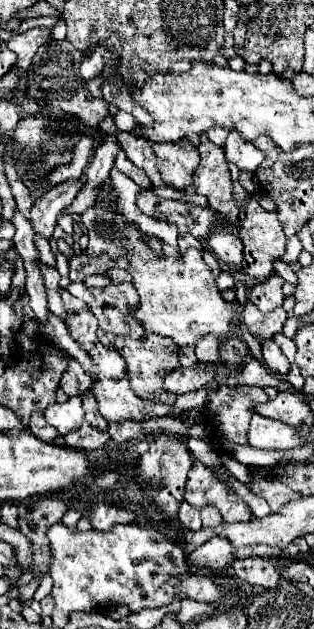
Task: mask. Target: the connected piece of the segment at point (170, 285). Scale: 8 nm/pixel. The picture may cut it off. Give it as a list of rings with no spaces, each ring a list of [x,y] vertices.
[[[94,206],[80,216],[82,228],[90,238],[88,254],[98,256],[108,252],[112,260],[118,256],[130,258],[130,274],[134,278],[134,288],[140,294],[138,306],[132,314],[144,324],[146,330],[164,334],[172,338],[178,346],[196,346],[206,334],[214,334],[218,340],[228,338],[238,326],[238,304],[226,302],[214,282],[212,270],[202,260],[196,248],[188,248],[184,254],[178,248],[164,244],[164,256],[158,258],[150,248],[146,248],[142,234],[126,224],[112,206]]]

